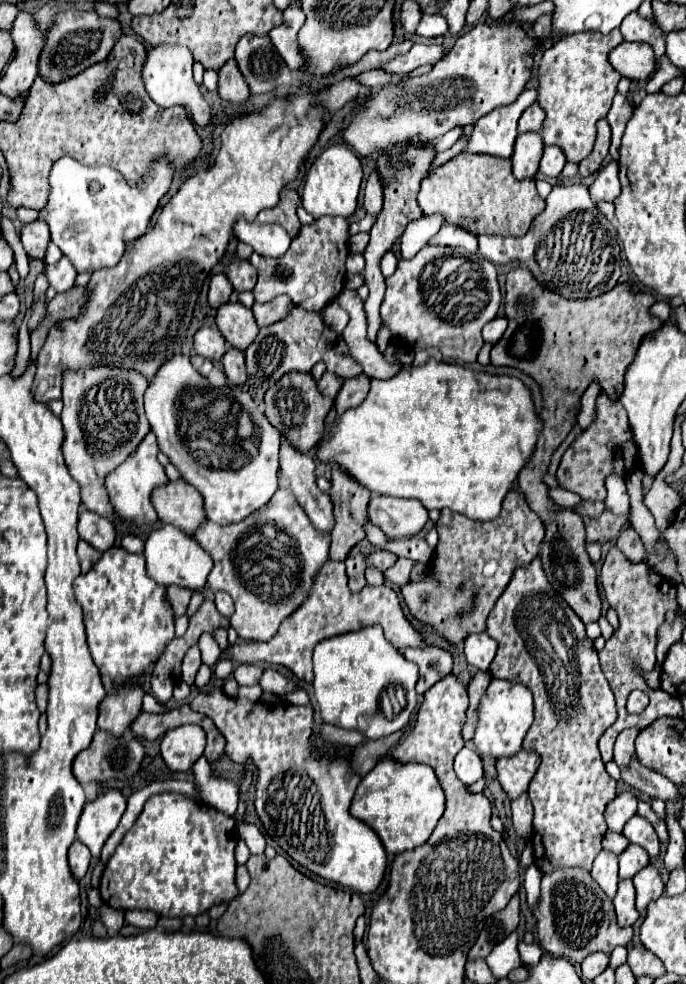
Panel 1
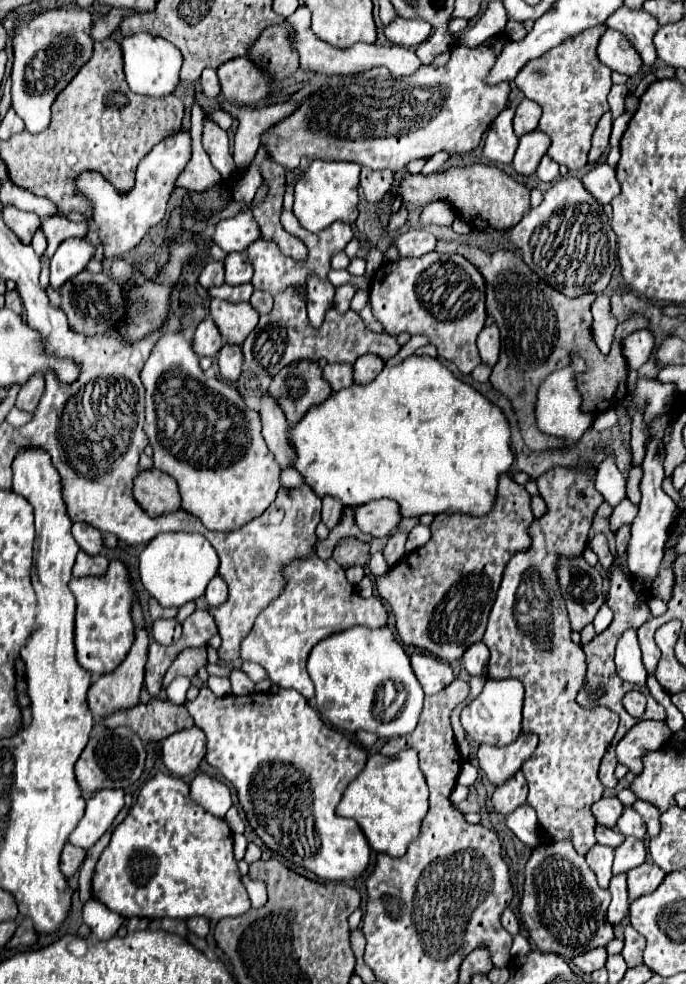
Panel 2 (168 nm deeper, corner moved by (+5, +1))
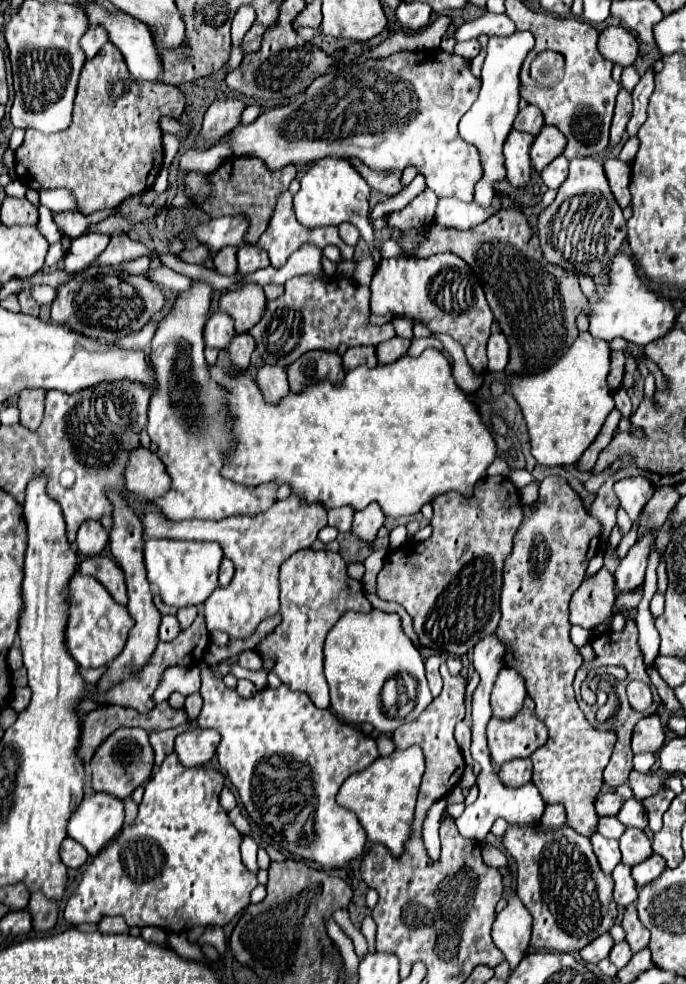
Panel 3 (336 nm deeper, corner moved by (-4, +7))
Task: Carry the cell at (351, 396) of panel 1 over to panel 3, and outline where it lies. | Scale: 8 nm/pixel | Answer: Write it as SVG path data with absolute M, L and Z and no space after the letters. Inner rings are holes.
M392 337L378 345L378 363L394 363L408 351L408 341L402 337Z

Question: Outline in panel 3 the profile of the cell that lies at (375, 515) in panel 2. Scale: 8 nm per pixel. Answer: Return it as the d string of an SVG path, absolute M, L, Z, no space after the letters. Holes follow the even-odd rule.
M370 503L366 509L354 513L350 533L356 535L358 539L362 539L364 543L372 543L376 539L378 529L382 527L382 523L384 523L384 513L380 511L380 507L376 503Z

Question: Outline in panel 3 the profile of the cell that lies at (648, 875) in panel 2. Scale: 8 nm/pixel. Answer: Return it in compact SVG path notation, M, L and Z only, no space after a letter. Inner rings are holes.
M650 855L646 861L632 867L632 879L636 881L638 887L644 887L646 883L654 881L664 869L666 869L666 861L658 855Z

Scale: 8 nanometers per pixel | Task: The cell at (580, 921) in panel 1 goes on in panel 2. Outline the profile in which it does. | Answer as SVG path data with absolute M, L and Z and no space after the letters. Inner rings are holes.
M569 841L543 843L533 849L527 861L525 891L519 911L529 939L539 951L573 959L591 949L607 947L615 937L613 925L605 919L609 899L609 891L597 885L595 873L585 863L585 857L581 857Z

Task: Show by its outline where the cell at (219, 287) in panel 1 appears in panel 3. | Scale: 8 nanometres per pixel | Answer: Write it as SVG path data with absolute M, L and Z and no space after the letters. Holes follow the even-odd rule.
M224 247L214 255L216 271L222 275L234 275L236 273L236 251L238 247Z

